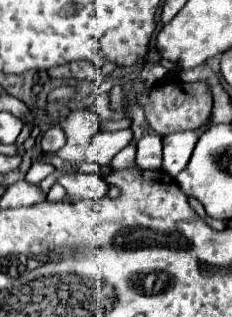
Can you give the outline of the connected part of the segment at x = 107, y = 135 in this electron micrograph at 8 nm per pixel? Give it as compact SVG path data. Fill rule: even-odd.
M129 129L114 132L99 131L87 146L86 161L108 166L114 156L131 141L131 137L133 135Z

